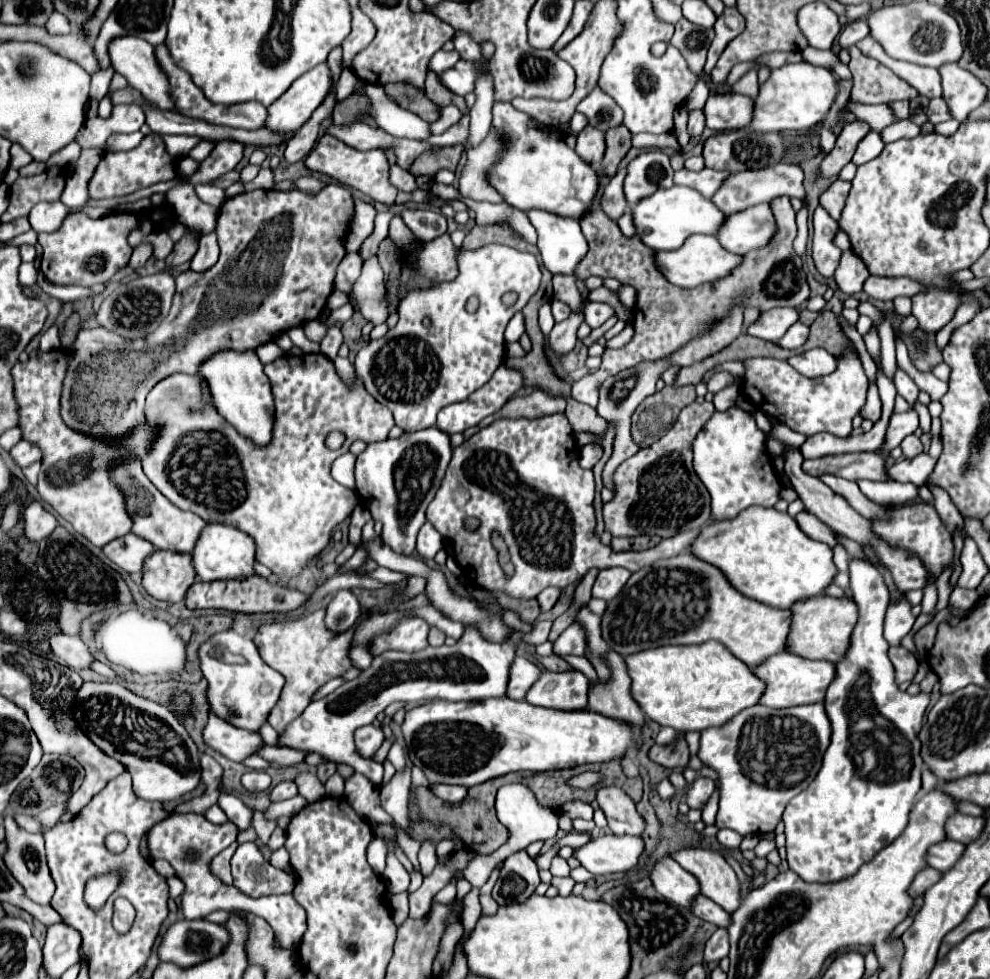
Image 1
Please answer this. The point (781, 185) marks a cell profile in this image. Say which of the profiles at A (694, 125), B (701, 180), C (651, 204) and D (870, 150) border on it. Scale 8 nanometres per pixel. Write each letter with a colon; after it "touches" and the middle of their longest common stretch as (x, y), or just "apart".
A: apart
B: touches (720, 185)
C: touches (717, 208)
D: apart

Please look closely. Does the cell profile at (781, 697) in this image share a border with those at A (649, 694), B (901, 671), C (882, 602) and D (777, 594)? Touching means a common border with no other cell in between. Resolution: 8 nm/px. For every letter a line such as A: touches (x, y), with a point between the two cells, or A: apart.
A: touches (760, 681)
B: apart
C: touches (830, 682)
D: apart

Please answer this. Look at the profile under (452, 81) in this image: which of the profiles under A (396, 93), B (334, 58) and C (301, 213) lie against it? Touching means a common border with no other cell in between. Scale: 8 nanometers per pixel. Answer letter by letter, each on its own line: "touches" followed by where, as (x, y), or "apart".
A: apart
B: apart
C: apart

